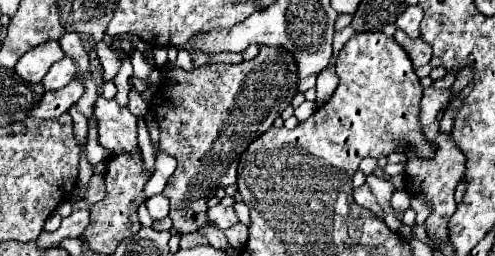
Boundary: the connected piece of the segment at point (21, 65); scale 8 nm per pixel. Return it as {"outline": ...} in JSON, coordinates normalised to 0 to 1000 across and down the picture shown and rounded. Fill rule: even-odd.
{"outline":[[[117,160],[85,168],[81,184],[69,184],[65,199],[48,207],[32,246],[32,285],[57,316],[57,324],[81,324],[105,246],[121,238],[129,223]]]}

